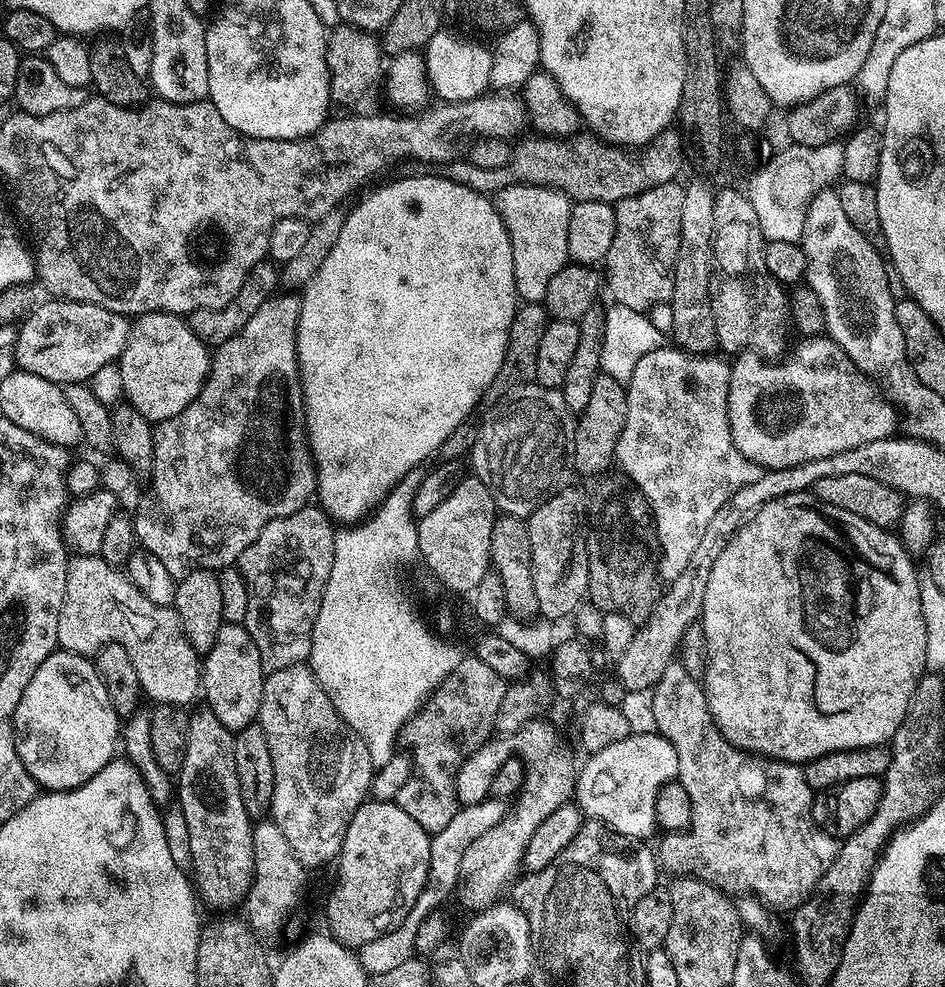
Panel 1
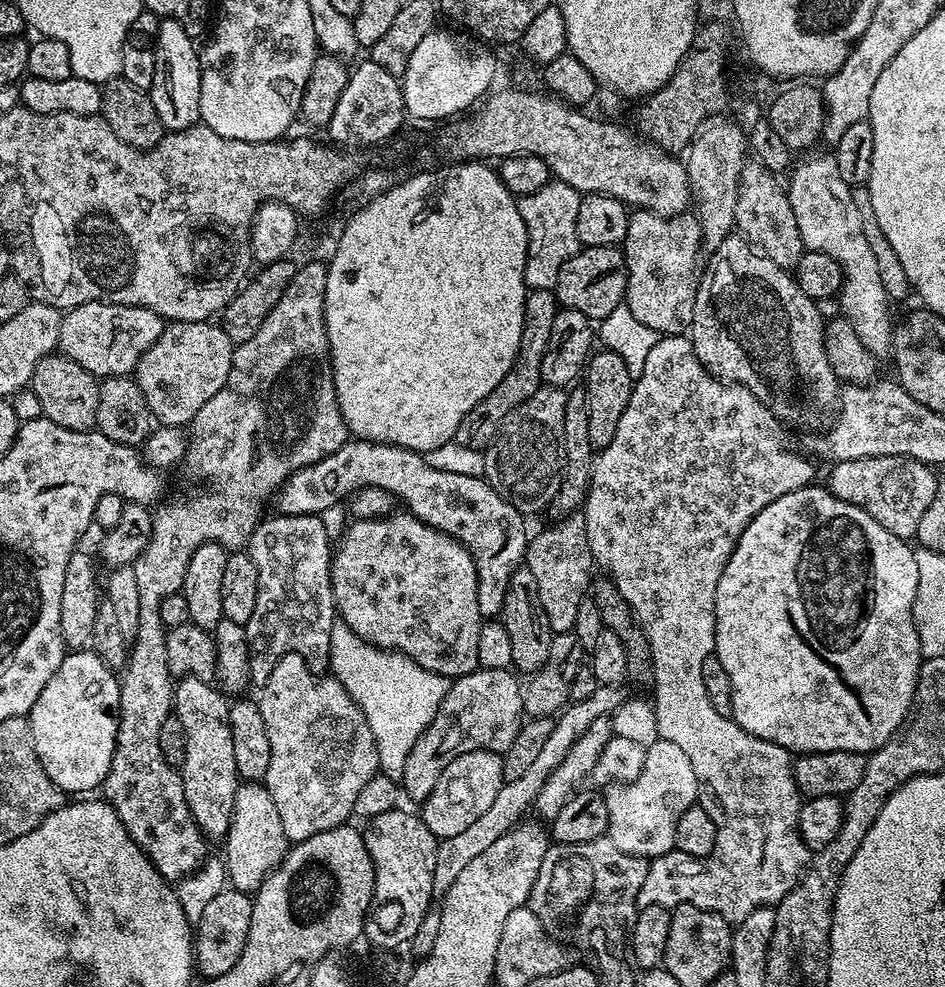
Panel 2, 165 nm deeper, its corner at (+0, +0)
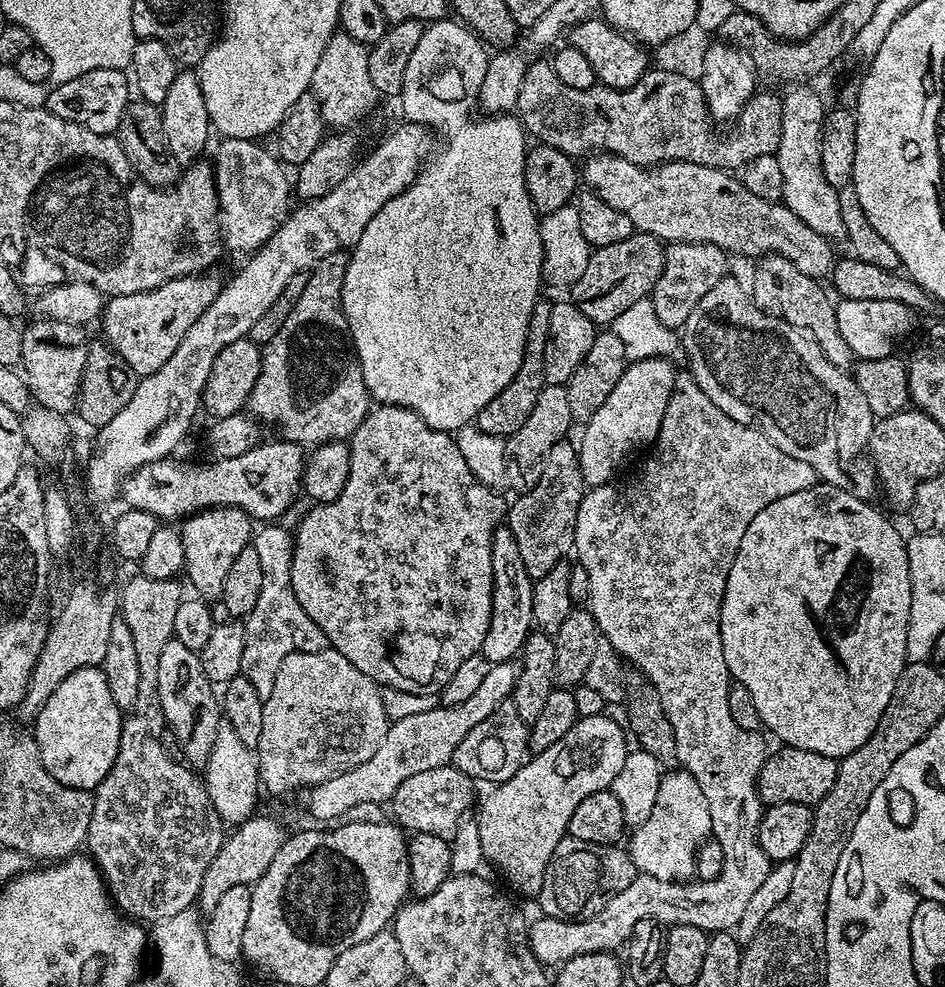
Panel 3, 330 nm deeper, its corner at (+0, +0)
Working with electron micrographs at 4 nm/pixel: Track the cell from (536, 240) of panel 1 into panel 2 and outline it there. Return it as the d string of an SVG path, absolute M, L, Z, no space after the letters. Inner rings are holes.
M549 179L542 190L534 190L534 194L519 197L518 203L522 222L526 222L528 235L528 253L526 254L526 270L524 271L525 289L555 289L558 282L558 270L574 258L582 245L578 238L578 206L581 193L575 192L570 185L561 180Z

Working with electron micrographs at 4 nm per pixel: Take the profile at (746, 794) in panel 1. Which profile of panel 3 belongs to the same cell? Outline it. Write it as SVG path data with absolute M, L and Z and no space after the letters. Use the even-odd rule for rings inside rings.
M680 374L676 377L676 390L672 393L670 402L666 406L666 414L662 418L659 437L651 449L652 457L640 468L640 473L632 480L620 480L609 482L607 484L597 484L589 487L585 491L582 502L578 506L578 522L576 523L576 543L574 545L574 556L578 564L585 568L587 577L590 578L589 596L586 601L586 607L592 613L596 620L596 627L599 635L605 640L609 640L614 646L614 650L625 661L633 660L635 667L648 677L648 681L658 690L658 698L662 698L662 706L666 710L666 716L674 729L675 750L677 763L698 782L706 795L706 802L710 809L711 818L711 837L718 841L722 846L725 861L722 864L722 873L718 878L710 880L696 880L695 882L677 882L674 880L664 880L637 874L634 882L626 886L606 906L601 912L596 912L592 916L587 916L584 920L559 920L553 916L541 915L540 920L532 920L528 930L528 941L541 964L545 966L559 966L565 964L570 958L578 954L594 954L595 952L612 952L620 950L627 945L632 928L638 922L643 920L655 920L664 926L673 924L685 924L686 926L698 926L706 933L733 931L738 922L741 921L743 911L746 910L747 903L750 902L751 895L762 886L766 880L772 861L768 855L760 848L756 841L756 830L760 825L763 816L764 803L757 790L756 779L760 776L761 766L765 764L768 757L768 749L763 740L763 735L757 732L742 730L741 727L731 717L729 706L729 686L732 683L729 674L729 668L726 666L726 658L722 654L722 634L720 633L720 611L722 610L722 598L726 594L726 578L730 574L730 566L734 566L734 558L738 554L738 546L742 546L742 534L746 534L746 526L754 522L754 518L770 502L778 502L778 498L786 498L786 494L798 494L798 490L812 488L818 482L818 477L814 466L806 466L806 462L798 462L798 458L790 458L775 444L772 439L760 431L758 428L752 428L749 424L734 422L696 384L696 380L691 374Z

